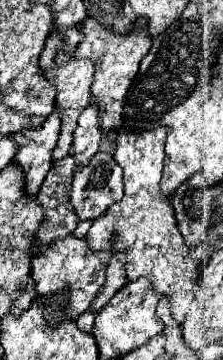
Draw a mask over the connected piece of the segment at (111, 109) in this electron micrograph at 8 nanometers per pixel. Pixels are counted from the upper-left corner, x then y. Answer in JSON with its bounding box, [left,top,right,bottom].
[72,19,152,133]

